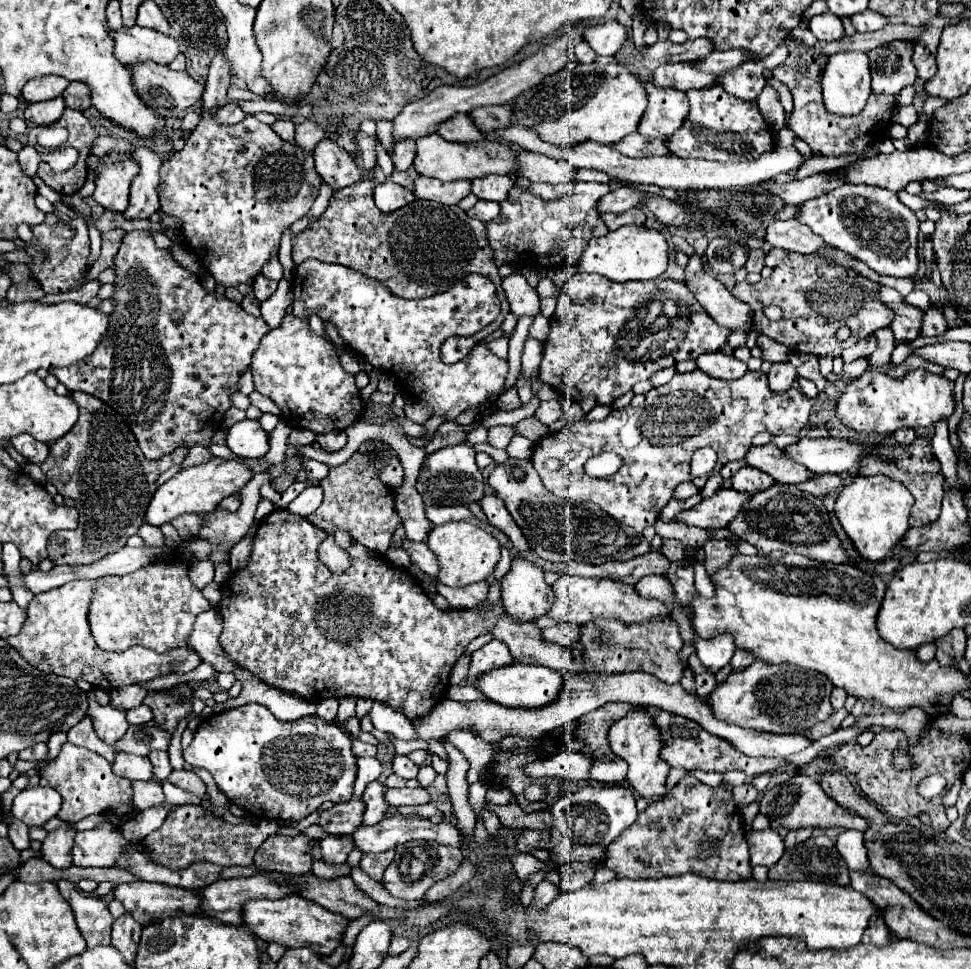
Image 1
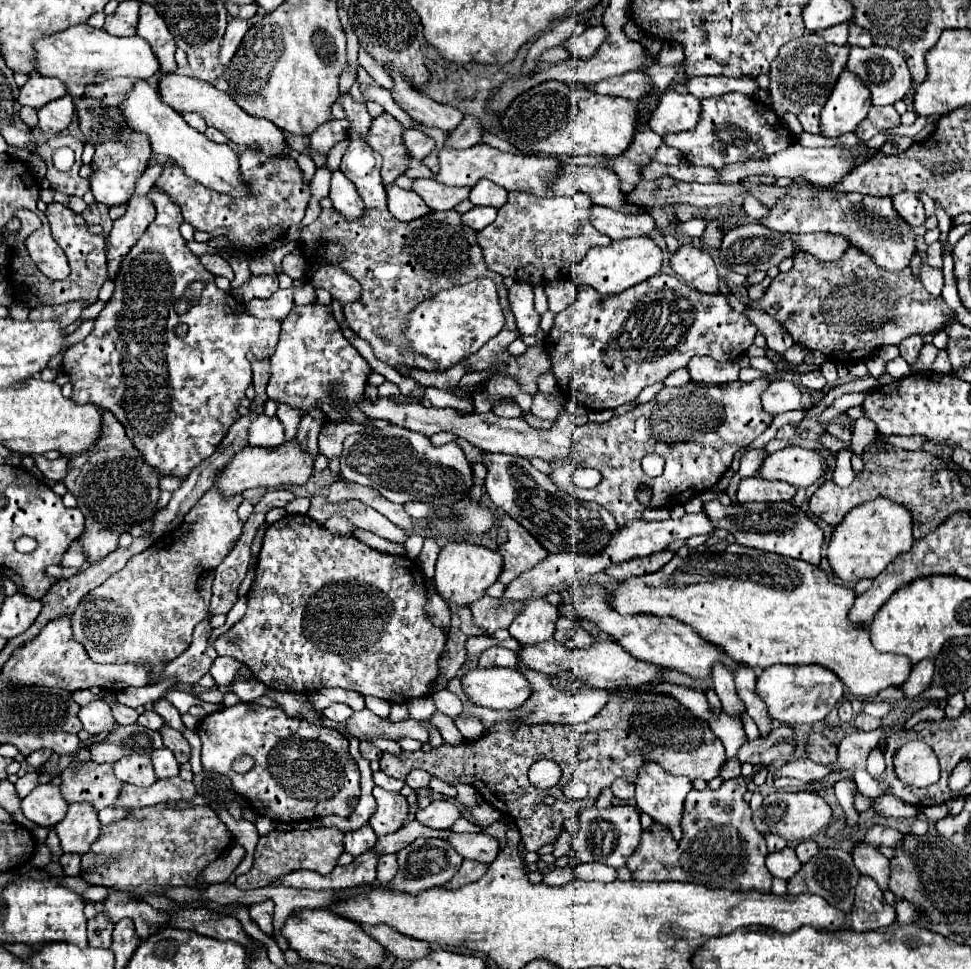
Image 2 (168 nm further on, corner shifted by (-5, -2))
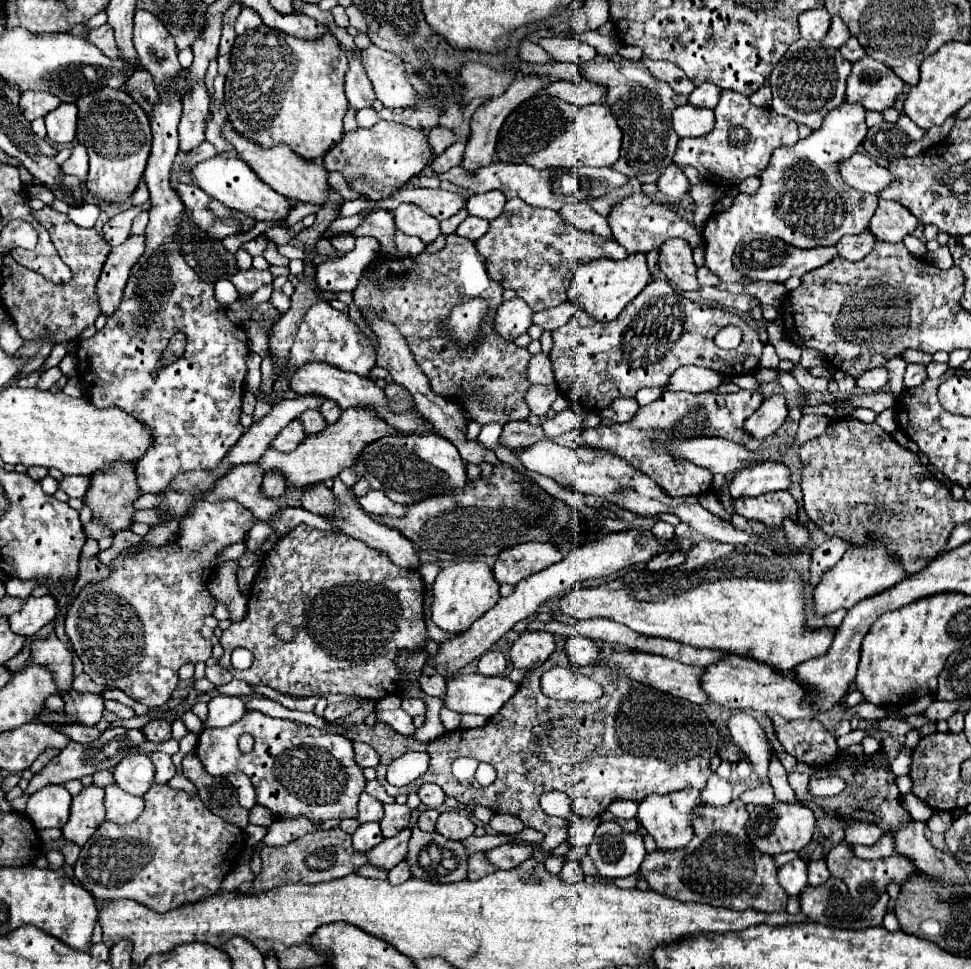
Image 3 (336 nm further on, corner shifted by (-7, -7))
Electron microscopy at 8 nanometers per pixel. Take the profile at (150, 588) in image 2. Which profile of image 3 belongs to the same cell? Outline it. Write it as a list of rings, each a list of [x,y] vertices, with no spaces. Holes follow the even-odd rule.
[[[201,501],[185,517],[185,521],[181,521],[179,539],[175,543],[161,547],[141,547],[139,543],[137,553],[131,555],[129,549],[123,549],[109,563],[111,573],[97,583],[85,585],[67,609],[65,633],[71,639],[75,653],[83,661],[85,673],[95,683],[121,689],[131,699],[147,705],[149,709],[165,705],[179,683],[179,667],[185,663],[205,663],[211,657],[213,645],[201,635],[201,627],[203,619],[215,611],[217,601],[211,597],[207,581],[211,571],[217,567],[217,555],[227,545],[243,541],[253,525],[253,513],[241,507],[237,501]]]

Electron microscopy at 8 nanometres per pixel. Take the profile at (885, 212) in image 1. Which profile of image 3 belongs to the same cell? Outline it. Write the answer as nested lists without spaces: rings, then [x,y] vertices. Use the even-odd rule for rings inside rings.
[[[845,101],[841,107],[827,113],[821,129],[799,139],[791,147],[775,149],[769,167],[759,175],[759,189],[753,195],[735,195],[733,205],[727,211],[713,213],[705,221],[701,231],[705,267],[721,281],[739,283],[743,275],[733,267],[733,253],[747,233],[771,235],[797,249],[813,249],[835,245],[843,235],[867,231],[869,219],[877,209],[877,197],[851,189],[837,171],[841,161],[857,151],[865,135],[865,109]]]

